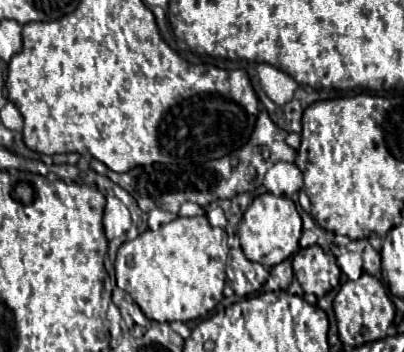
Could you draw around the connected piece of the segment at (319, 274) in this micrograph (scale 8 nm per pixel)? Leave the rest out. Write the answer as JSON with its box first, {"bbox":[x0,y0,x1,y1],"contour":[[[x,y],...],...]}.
{"bbox":[293,246,341,296],"contour":[[[320,246],[301,248],[293,256],[293,272],[307,294],[325,296],[340,286],[341,270],[336,257]]]}

